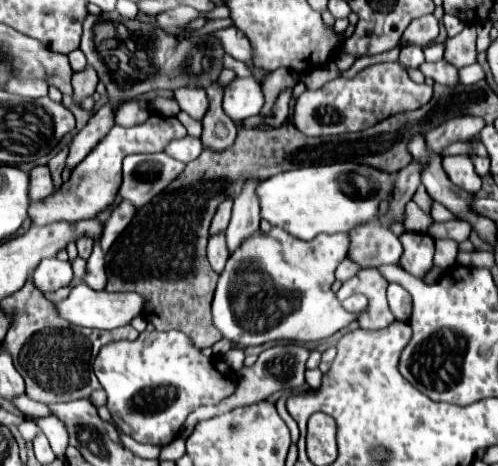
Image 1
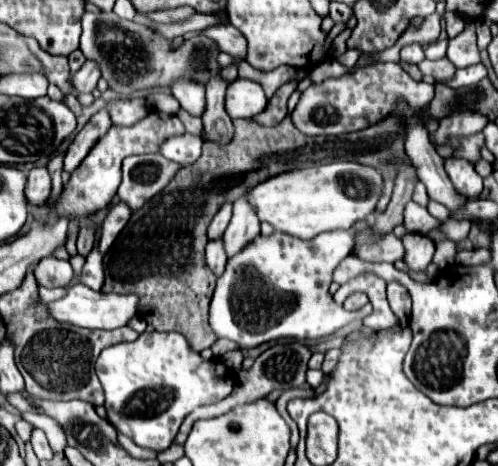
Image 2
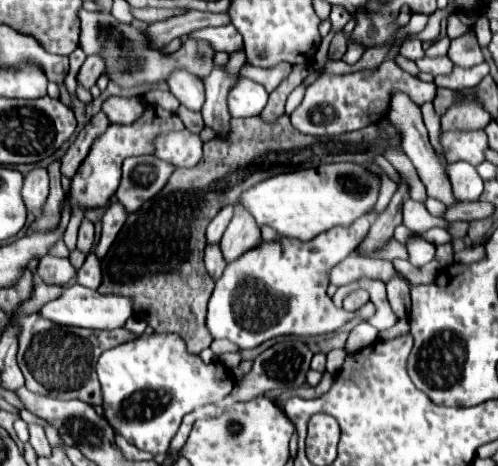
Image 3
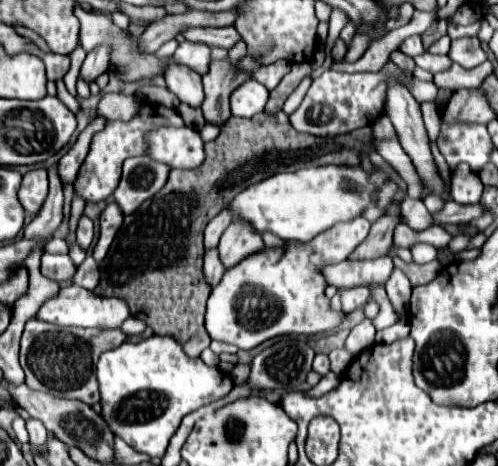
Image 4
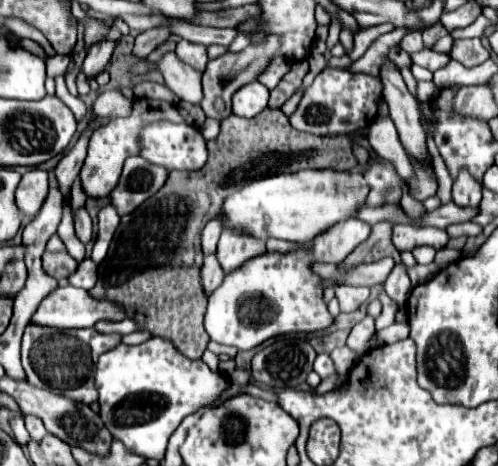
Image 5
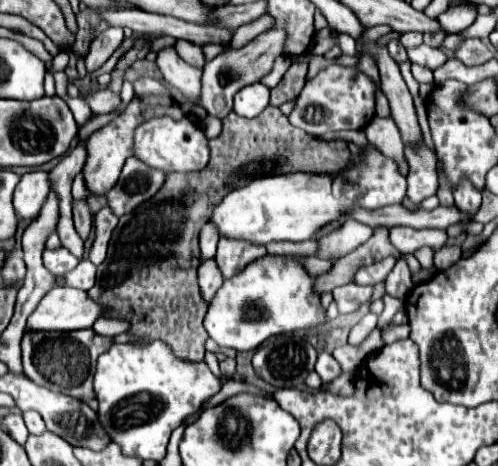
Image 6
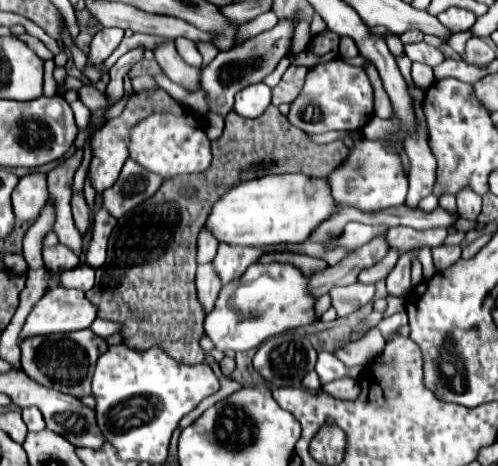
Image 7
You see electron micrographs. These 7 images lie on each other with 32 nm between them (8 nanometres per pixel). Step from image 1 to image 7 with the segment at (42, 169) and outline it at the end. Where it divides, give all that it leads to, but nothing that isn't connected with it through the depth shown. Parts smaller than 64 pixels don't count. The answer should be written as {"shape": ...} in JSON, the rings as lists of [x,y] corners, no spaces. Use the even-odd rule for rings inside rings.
{"shape":[[[32,172],[32,174],[22,176],[12,194],[12,206],[14,206],[16,220],[34,222],[40,216],[46,202],[48,202],[46,174]]]}

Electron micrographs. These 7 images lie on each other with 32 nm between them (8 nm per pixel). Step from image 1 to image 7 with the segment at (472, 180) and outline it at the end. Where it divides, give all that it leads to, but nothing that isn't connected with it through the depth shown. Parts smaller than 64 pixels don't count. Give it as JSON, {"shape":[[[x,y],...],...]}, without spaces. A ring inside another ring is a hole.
{"shape":[[[464,188],[464,192],[456,194],[456,204],[458,204],[458,212],[462,218],[476,218],[480,214],[482,198],[476,196],[472,188]]]}

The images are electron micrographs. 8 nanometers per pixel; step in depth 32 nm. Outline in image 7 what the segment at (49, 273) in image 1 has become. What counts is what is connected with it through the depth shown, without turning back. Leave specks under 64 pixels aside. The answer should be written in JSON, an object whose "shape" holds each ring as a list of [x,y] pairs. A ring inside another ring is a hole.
{"shape":[[[58,244],[54,248],[44,248],[44,264],[50,272],[62,272],[76,268],[80,264],[80,258],[70,248]]]}

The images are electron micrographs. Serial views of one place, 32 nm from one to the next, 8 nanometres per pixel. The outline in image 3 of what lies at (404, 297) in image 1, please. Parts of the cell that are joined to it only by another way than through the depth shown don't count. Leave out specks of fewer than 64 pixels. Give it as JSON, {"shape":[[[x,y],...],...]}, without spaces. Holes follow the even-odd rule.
{"shape":[[[392,278],[388,284],[388,302],[394,310],[394,314],[404,320],[408,318],[408,308],[410,308],[410,290],[408,284],[402,278]]]}

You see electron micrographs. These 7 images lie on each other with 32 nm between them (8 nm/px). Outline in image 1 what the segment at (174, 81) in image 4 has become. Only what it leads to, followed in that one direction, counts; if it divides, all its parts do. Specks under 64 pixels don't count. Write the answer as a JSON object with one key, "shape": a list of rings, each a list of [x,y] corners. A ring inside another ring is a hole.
{"shape":[[[180,88],[174,92],[180,110],[190,114],[194,120],[202,120],[208,112],[208,96],[202,88]]]}

